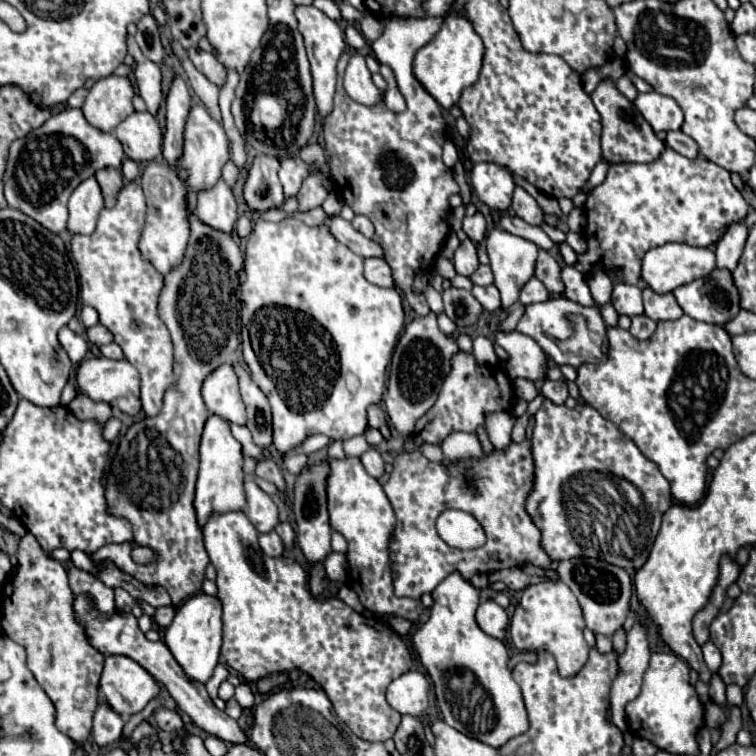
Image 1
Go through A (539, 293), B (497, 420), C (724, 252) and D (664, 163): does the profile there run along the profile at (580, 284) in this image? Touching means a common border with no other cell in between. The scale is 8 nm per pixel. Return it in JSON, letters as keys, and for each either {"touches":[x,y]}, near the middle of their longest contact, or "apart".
{"A":"apart","B":"apart","C":"apart","D":{"touches":[579,271]}}

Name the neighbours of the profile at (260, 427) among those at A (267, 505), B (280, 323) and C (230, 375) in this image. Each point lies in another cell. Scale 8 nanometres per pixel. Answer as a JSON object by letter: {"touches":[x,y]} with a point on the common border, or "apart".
{"A":"apart","B":{"touches":[268,401]},"C":{"touches":[240,392]}}

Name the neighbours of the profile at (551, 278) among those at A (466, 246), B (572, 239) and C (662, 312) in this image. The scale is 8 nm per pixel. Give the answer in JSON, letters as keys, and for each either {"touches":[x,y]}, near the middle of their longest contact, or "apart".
{"A":"apart","B":"apart","C":"apart"}

